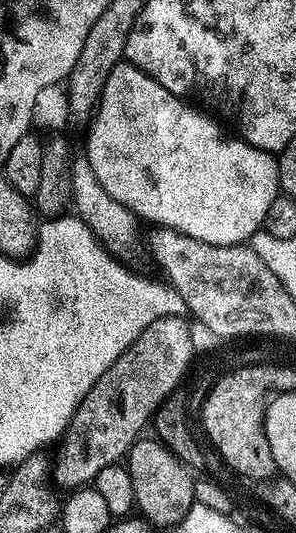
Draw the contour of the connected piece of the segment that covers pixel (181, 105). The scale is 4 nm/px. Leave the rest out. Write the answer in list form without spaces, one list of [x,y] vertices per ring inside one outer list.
[[[119,63],[114,66],[111,74],[108,75],[108,81],[104,84],[103,94],[100,95],[97,109],[92,114],[92,120],[89,122],[88,129],[90,134],[86,137],[85,160],[90,162],[90,172],[96,175],[100,187],[112,195],[124,208],[130,210],[135,217],[143,222],[154,221],[155,226],[174,229],[177,233],[188,235],[197,241],[212,243],[213,245],[236,244],[240,240],[248,240],[250,236],[256,233],[260,223],[264,221],[264,215],[268,215],[268,207],[272,204],[272,199],[280,196],[278,187],[278,162],[275,154],[266,153],[263,149],[252,147],[248,142],[243,141],[237,135],[225,137],[222,129],[206,113],[201,113],[198,109],[186,105],[183,98],[177,97],[174,93],[169,93],[156,79],[152,79],[144,71],[129,63]]]

